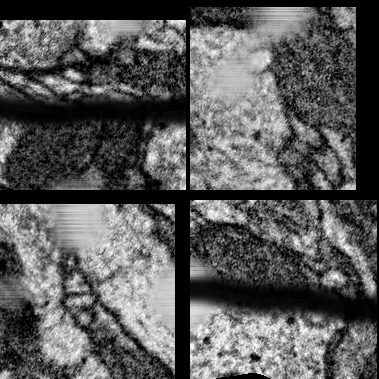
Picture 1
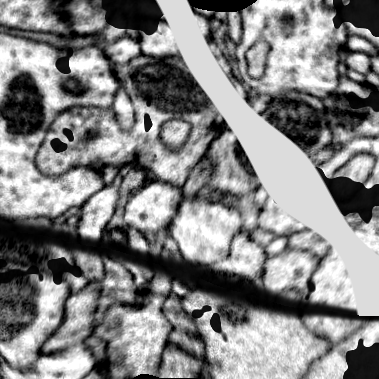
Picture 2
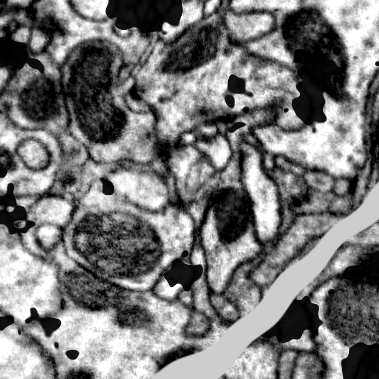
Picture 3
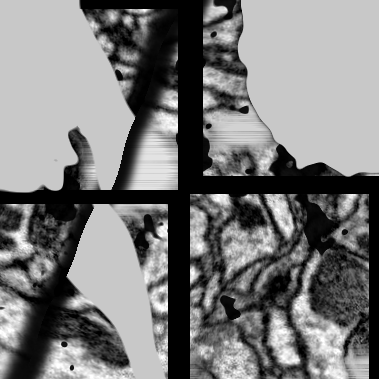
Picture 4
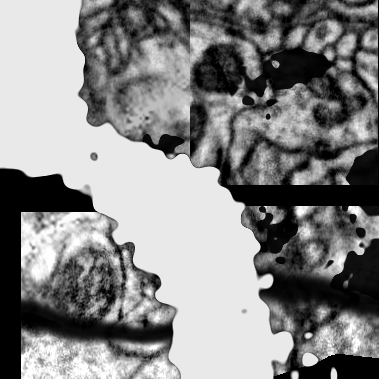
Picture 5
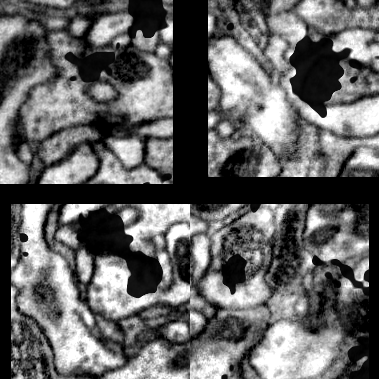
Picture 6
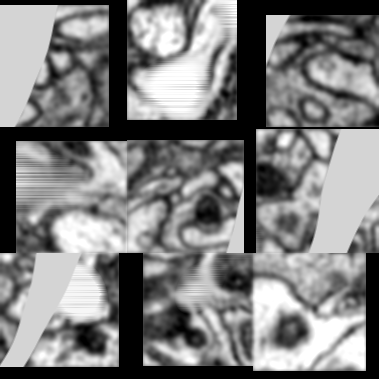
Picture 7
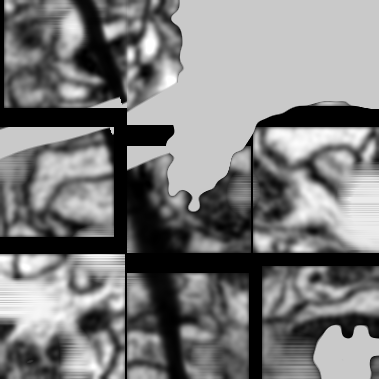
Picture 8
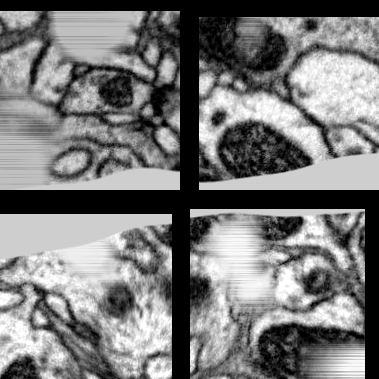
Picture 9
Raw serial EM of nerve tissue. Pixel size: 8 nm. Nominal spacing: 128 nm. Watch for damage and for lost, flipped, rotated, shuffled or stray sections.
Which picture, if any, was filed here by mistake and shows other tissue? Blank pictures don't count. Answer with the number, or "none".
1

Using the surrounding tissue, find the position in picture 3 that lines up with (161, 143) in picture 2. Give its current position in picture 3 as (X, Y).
(186, 102)

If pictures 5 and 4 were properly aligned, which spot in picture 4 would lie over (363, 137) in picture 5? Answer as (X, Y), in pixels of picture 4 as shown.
(167, 105)

